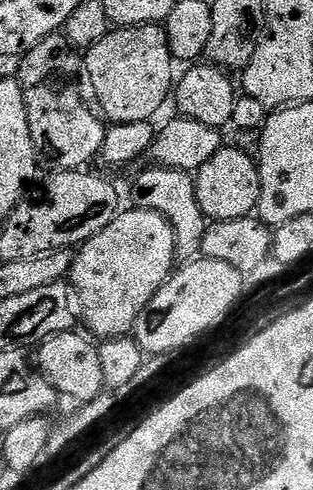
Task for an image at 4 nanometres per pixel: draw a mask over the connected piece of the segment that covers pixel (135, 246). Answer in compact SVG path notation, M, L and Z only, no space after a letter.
M123 209L104 229L77 247L68 275L85 329L98 340L127 337L152 296L176 269L170 222L151 210L133 209Z

